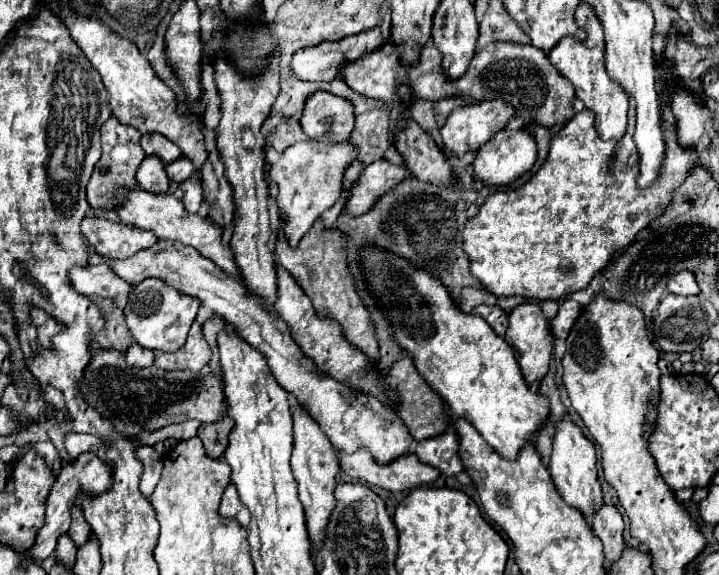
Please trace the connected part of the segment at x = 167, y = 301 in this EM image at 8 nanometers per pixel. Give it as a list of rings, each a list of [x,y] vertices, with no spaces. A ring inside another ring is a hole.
[[[147,279],[131,289],[129,303],[123,311],[127,327],[141,347],[153,351],[177,351],[187,339],[197,309],[199,301],[195,297],[179,293],[177,289],[165,285],[161,279]]]

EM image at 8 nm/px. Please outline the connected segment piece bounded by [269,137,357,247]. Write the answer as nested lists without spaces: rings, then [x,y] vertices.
[[[327,137],[319,141],[303,141],[291,145],[277,163],[271,165],[269,177],[277,183],[277,213],[281,217],[283,235],[291,247],[297,247],[303,235],[311,229],[315,219],[329,209],[341,195],[341,177],[345,167],[355,159],[355,147],[345,143],[331,143]]]

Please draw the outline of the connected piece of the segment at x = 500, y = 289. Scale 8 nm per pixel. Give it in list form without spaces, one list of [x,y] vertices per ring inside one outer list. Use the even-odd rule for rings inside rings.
[[[667,97],[661,103],[663,109],[663,131],[667,143],[667,157],[663,163],[661,179],[647,187],[645,191],[637,189],[637,161],[633,159],[633,133],[635,133],[635,111],[629,109],[629,125],[625,139],[619,143],[619,153],[615,155],[615,173],[607,173],[607,157],[615,151],[611,141],[601,141],[593,127],[593,117],[589,109],[579,111],[559,133],[553,135],[547,161],[539,167],[539,171],[521,187],[511,191],[497,191],[485,199],[479,207],[479,213],[471,217],[463,229],[463,251],[469,257],[471,275],[495,297],[523,297],[537,301],[557,301],[575,291],[581,291],[589,285],[589,281],[603,271],[613,255],[627,245],[631,245],[639,231],[643,231],[651,219],[655,219],[671,199],[673,189],[677,189],[685,177],[689,175],[695,153],[677,143],[675,119],[669,111]]]

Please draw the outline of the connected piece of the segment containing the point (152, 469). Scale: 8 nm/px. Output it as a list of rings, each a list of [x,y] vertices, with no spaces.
[[[139,447],[135,451],[137,459],[141,461],[143,465],[143,475],[141,475],[141,493],[149,499],[155,485],[159,483],[161,479],[161,469],[163,469],[163,461],[161,461],[161,455],[153,449],[153,447]]]

